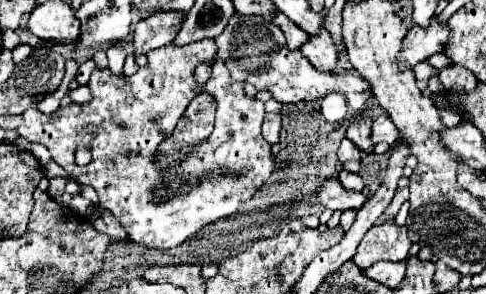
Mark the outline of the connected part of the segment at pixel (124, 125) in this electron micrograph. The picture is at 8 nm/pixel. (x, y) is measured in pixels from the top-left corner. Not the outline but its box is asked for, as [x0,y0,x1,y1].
[17,39,275,249]

